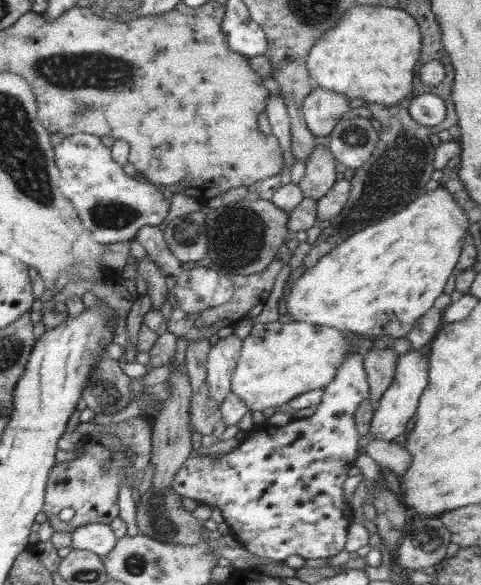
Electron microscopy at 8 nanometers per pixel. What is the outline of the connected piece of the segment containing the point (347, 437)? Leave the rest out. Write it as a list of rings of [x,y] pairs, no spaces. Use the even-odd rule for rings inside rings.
[[[348,353],[344,357],[344,361],[338,367],[334,379],[323,388],[321,402],[317,405],[317,409],[312,416],[303,419],[294,419],[286,424],[286,426],[272,426],[268,424],[254,426],[255,428],[246,432],[247,437],[232,452],[222,455],[218,463],[214,463],[210,456],[201,455],[194,459],[188,458],[187,462],[176,473],[176,476],[174,476],[175,480],[171,487],[173,492],[176,492],[181,498],[194,498],[202,505],[208,505],[211,508],[218,507],[226,524],[230,528],[230,534],[233,535],[236,542],[244,547],[245,550],[258,557],[284,562],[289,556],[296,555],[307,560],[309,564],[313,564],[340,553],[347,541],[348,526],[353,522],[352,507],[344,499],[343,485],[349,478],[348,471],[355,466],[355,462],[359,456],[358,451],[360,449],[359,443],[361,438],[355,426],[355,412],[362,400],[370,399],[370,385],[368,385],[366,371],[364,371],[363,357],[364,355],[362,353]]]

